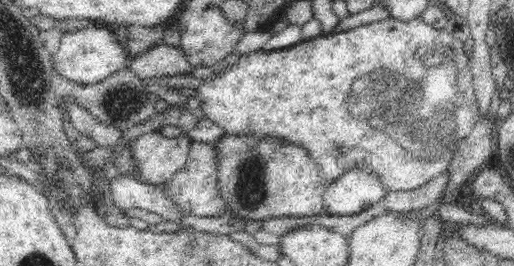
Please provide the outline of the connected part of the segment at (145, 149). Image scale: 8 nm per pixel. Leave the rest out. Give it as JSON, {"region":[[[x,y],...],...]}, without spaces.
{"region":[[[161,130],[141,135],[132,143],[134,163],[140,171],[140,183],[162,188],[184,169],[193,141],[188,135],[166,138]]]}

